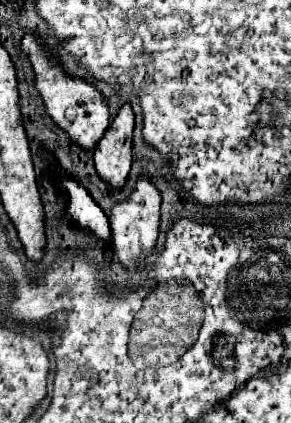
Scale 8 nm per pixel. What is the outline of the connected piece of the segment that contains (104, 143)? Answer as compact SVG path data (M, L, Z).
M125 104L117 112L115 120L111 122L105 136L99 140L93 152L97 174L101 176L103 182L111 184L113 188L123 188L129 178L129 170L133 164L131 156L133 122L135 122L133 110L129 104Z

